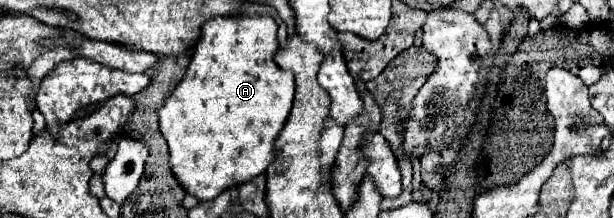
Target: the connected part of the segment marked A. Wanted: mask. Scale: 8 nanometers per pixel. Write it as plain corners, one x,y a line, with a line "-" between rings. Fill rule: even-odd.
269,16
211,18
203,26
183,80
159,110
159,130
167,140
171,170
181,188
199,202
217,198
229,186
249,182
263,174
275,160
275,140
287,122
295,94
293,72
281,70
273,60
277,48
277,24

